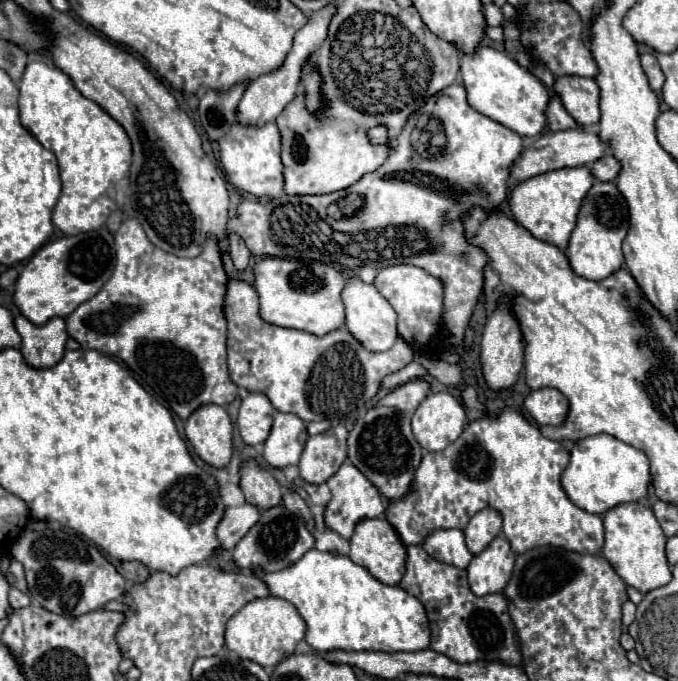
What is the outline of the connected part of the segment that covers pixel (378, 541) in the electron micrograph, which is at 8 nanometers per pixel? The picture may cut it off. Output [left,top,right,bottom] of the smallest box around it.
[350,517,406,585]

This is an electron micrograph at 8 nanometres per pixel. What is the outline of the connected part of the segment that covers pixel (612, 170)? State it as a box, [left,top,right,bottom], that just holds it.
[590,153,620,181]

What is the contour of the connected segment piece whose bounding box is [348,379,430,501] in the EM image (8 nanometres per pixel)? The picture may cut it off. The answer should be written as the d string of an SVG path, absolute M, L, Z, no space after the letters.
M414 379L396 387L382 397L376 407L368 409L368 413L354 423L354 429L348 435L348 459L366 475L366 479L370 479L370 483L374 483L374 487L378 487L378 491L382 491L388 501L408 495L414 471L422 459L422 449L414 439L410 423L418 403L422 403L428 391L430 385L424 379Z

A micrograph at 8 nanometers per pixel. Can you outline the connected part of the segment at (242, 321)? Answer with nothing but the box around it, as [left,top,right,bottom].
[224,279,414,425]

